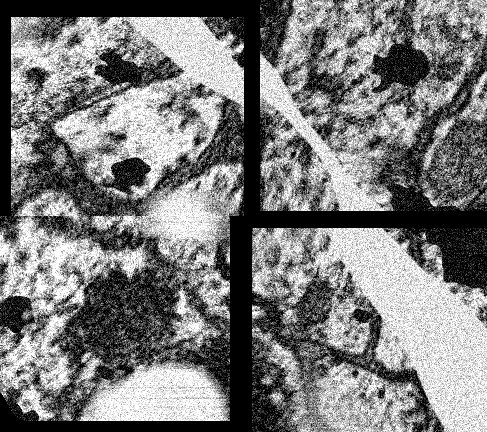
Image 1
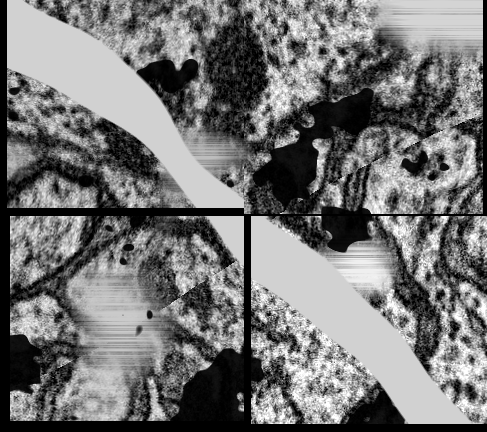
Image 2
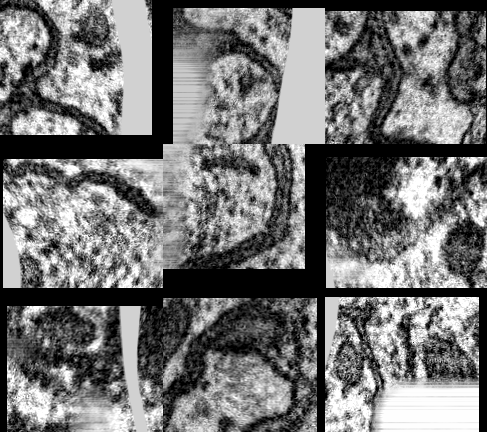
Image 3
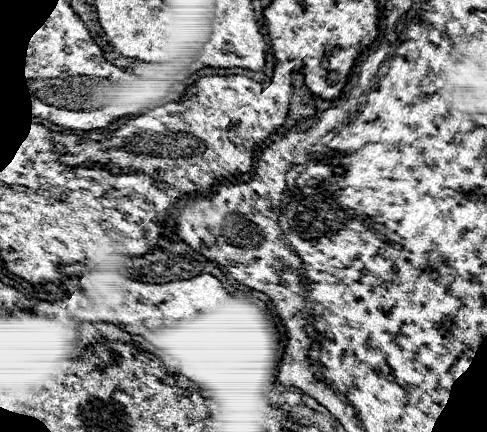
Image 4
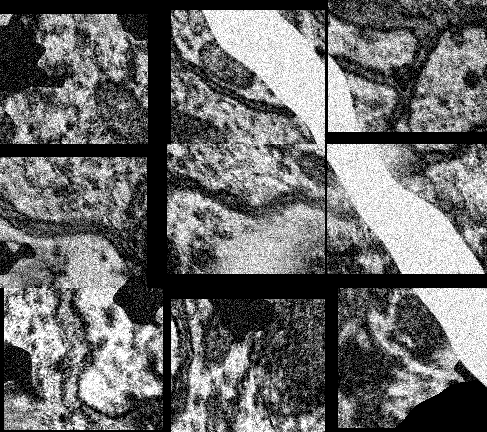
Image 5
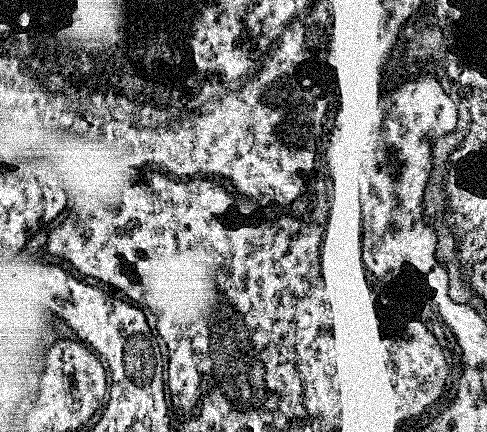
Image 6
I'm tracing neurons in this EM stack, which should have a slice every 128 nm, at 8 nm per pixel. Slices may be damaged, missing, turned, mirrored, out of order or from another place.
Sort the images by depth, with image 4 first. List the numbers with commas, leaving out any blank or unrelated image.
4, 2, 1, 5, 6, 3

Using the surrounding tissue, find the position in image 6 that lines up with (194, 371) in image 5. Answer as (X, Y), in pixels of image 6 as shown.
(320, 126)

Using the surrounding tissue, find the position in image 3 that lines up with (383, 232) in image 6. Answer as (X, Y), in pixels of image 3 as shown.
(405, 102)

